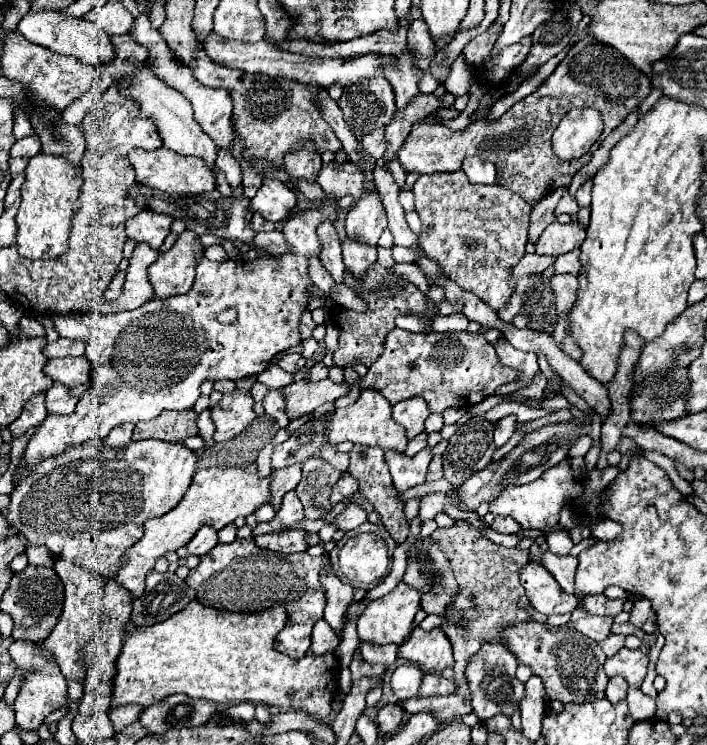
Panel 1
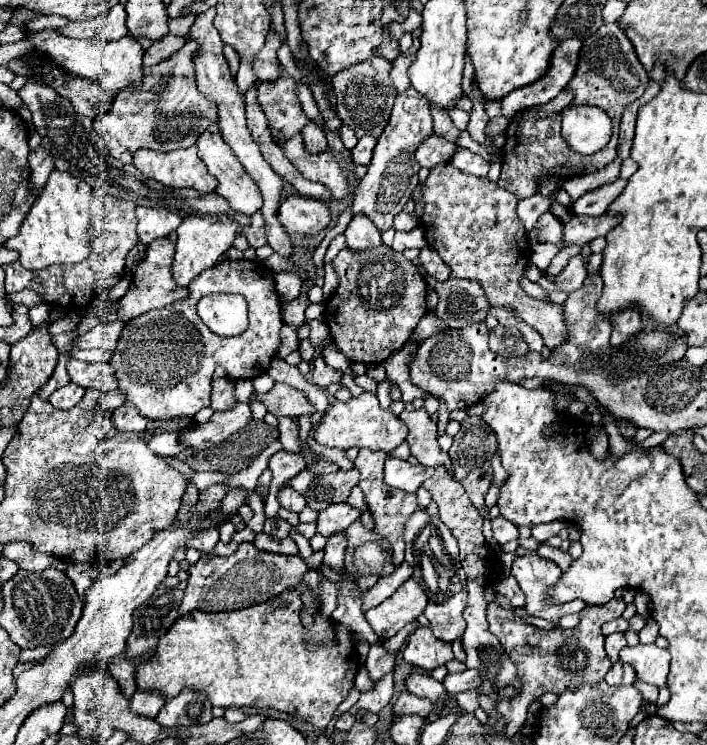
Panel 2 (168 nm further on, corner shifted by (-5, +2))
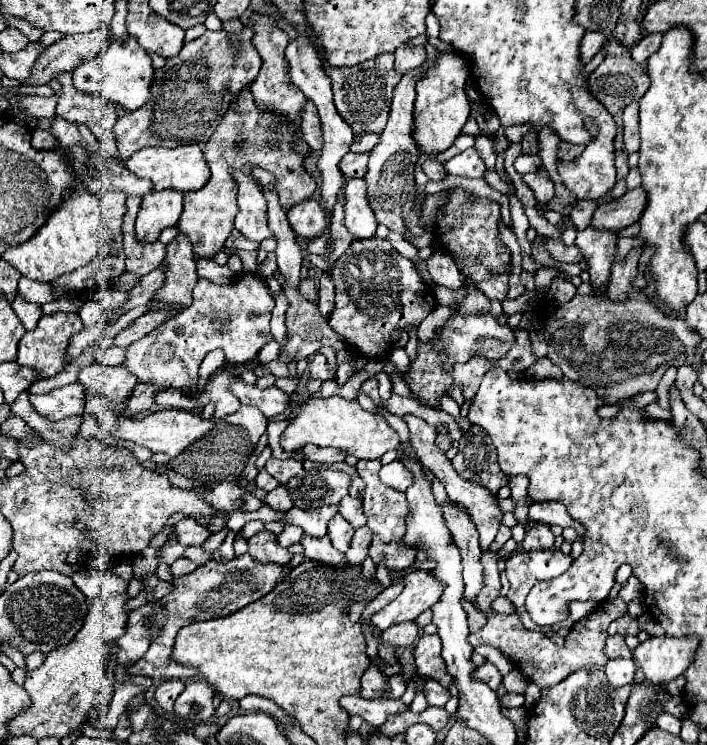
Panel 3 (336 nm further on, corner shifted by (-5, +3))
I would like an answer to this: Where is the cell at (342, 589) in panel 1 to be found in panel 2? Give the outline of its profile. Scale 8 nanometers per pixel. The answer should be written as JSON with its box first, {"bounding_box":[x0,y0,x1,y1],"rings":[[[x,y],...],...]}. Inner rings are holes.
{"bounding_box":[324,532,348,570],"rings":[[[336,532],[326,538],[326,548],[324,548],[324,564],[332,566],[334,570],[340,570],[344,566],[344,552],[348,546],[348,538],[344,532]]]}

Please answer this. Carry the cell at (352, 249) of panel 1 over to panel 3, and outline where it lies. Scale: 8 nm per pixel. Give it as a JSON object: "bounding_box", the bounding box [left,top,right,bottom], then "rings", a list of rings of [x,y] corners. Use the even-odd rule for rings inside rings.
{"bounding_box":[346,179,378,239],"rings":[[[350,179],[346,185],[346,229],[356,239],[368,239],[376,235],[378,221],[366,199],[366,183],[362,179]]]}

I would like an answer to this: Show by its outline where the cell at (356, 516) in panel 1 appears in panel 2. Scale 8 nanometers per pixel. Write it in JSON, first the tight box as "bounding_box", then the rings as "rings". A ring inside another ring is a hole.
{"bounding_box":[316,504,360,536],"rings":[[[332,504],[326,510],[318,512],[318,518],[316,518],[318,534],[332,536],[336,530],[346,530],[358,516],[360,516],[360,510],[352,508],[350,504]]]}

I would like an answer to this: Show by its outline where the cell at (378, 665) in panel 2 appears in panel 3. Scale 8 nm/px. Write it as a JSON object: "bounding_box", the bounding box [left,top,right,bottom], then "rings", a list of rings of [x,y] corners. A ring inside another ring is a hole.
{"bounding_box":[380,623,418,649],"rings":[[[400,623],[400,625],[394,625],[386,631],[382,631],[380,641],[384,645],[392,645],[394,649],[400,649],[400,647],[414,645],[416,637],[418,637],[418,625],[416,623]]]}

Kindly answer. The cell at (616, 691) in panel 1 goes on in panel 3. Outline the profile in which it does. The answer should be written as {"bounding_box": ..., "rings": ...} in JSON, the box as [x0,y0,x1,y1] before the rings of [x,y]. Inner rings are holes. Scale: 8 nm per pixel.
{"bounding_box":[604,659,636,687],"rings":[[[614,659],[614,661],[608,661],[604,671],[606,671],[608,683],[612,687],[622,687],[622,685],[628,685],[634,681],[636,667],[634,667],[632,659]]]}

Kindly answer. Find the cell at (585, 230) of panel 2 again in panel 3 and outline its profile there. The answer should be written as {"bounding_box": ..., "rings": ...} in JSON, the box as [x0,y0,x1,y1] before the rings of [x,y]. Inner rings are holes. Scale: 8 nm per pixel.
{"bounding_box":[590,187,646,231],"rings":[[[638,187],[618,199],[610,199],[594,211],[590,227],[598,231],[620,231],[638,221],[646,205],[646,193]]]}

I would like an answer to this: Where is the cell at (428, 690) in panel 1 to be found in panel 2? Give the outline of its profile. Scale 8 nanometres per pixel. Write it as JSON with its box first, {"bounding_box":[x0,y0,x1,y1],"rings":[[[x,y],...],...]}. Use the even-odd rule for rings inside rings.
{"bounding_box":[444,670,482,696],"rings":[[[464,670],[464,672],[456,672],[456,674],[448,674],[444,680],[444,686],[446,686],[448,694],[456,696],[458,692],[480,688],[482,678],[480,678],[478,670]]]}

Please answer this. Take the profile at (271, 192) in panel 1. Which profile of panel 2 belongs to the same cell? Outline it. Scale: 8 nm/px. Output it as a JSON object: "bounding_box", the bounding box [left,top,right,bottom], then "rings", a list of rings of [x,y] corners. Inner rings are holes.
{"bounding_box":[280,196,330,236],"rings":[[[288,196],[280,204],[280,224],[288,234],[316,236],[330,224],[330,208],[324,200]]]}

